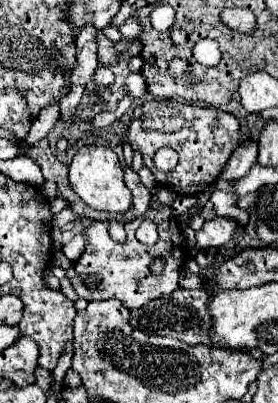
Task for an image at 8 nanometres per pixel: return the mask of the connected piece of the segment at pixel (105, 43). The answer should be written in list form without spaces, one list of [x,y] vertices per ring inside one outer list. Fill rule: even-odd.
[[[98,33],[98,41],[100,41],[100,63],[106,63],[106,65],[114,63],[118,57],[114,43],[110,39],[106,39],[102,33]]]

